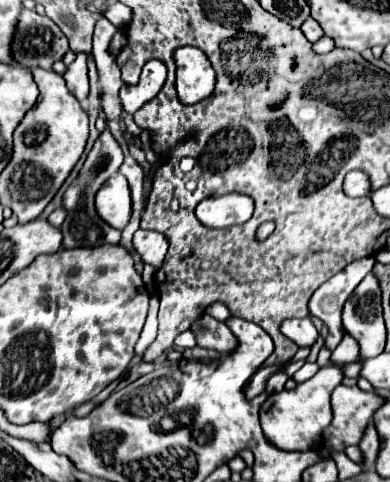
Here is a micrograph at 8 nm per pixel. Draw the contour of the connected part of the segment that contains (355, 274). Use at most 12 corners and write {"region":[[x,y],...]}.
{"region":[[374,256],[354,260],[310,298],[310,314],[328,326],[324,346],[342,340],[340,312]]}

